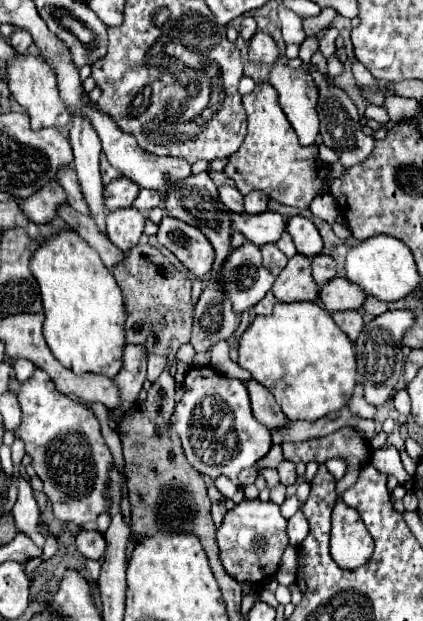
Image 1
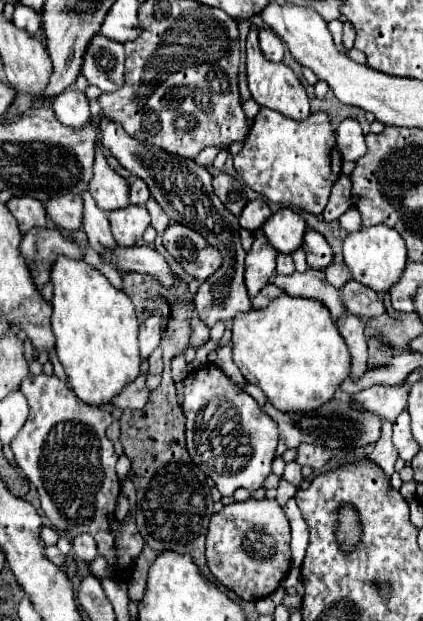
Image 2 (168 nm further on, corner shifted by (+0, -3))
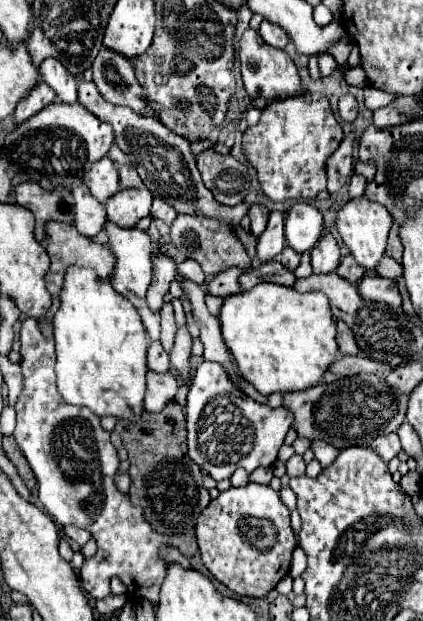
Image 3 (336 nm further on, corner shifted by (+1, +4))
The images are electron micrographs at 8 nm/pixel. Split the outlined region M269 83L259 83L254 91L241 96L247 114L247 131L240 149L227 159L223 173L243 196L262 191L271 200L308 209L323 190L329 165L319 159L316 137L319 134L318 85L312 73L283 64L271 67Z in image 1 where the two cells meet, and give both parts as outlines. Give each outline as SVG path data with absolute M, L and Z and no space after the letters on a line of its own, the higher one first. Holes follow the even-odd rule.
M278 63L271 67L269 77L269 84L274 87L275 93L277 93L277 103L280 103L281 111L284 112L284 115L289 120L289 124L294 128L301 146L315 145L317 143L316 137L320 130L317 110L319 91L312 73L309 72L309 69L304 70L302 66L291 68Z
M259 83L254 91L241 96L241 104L247 114L247 131L240 149L227 159L223 173L234 182L243 196L252 191L262 191L271 200L308 209L310 202L323 190L329 165L319 159L318 145L302 147L294 128L277 103L277 93L269 83Z

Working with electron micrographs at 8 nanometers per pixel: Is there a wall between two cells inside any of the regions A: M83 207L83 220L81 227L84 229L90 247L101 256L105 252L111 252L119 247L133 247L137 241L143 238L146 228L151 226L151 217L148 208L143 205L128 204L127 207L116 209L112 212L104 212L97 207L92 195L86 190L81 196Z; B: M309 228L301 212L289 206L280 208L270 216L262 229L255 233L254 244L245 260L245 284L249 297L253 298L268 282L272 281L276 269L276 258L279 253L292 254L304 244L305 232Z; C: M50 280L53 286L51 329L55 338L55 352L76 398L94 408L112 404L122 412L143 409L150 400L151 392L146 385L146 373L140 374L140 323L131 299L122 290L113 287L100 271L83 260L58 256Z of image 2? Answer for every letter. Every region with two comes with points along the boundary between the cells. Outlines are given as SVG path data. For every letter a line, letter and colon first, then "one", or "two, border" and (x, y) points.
A: two, border (107, 212), (110, 232), (117, 245)
B: two, border (261, 230), (267, 240), (279, 252)
C: two, border (141, 374), (130, 382), (111, 401), (112, 403)

